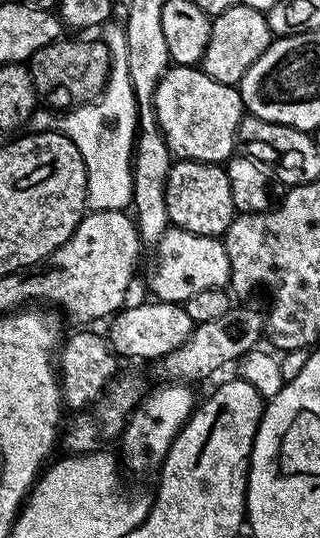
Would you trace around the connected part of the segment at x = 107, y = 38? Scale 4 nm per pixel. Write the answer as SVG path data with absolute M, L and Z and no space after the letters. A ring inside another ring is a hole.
M110 20L101 27L100 38L110 53L110 79L93 102L57 114L51 107L39 106L26 121L31 134L56 131L68 136L80 152L86 169L86 200L91 211L126 210L134 200L134 144L138 137L138 101L132 92L128 73L128 36L121 21Z

